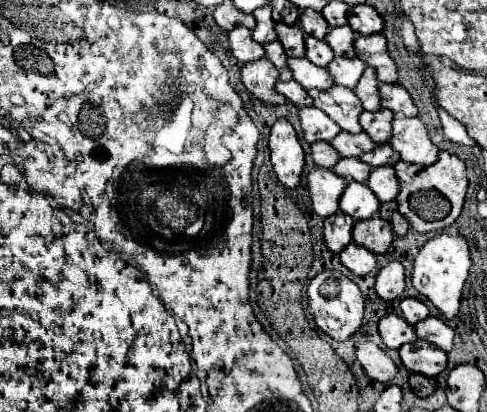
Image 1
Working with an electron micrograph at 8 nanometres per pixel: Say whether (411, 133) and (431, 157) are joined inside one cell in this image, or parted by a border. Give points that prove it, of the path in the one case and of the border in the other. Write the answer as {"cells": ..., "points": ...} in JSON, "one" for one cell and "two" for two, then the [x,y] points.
{"cells":"one","points":[[422,149]]}

